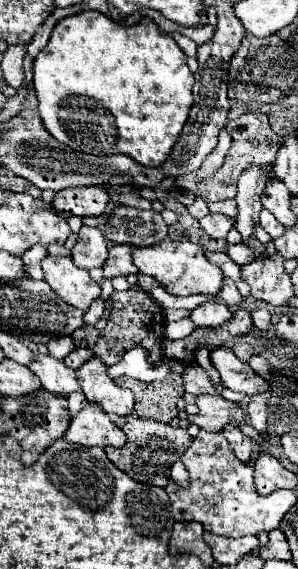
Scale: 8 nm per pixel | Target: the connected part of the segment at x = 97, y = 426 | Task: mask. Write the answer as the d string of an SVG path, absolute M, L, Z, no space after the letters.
M88 403L86 409L82 409L70 423L66 435L66 441L78 443L82 447L124 447L126 435L122 429L118 429L108 415L94 403Z

